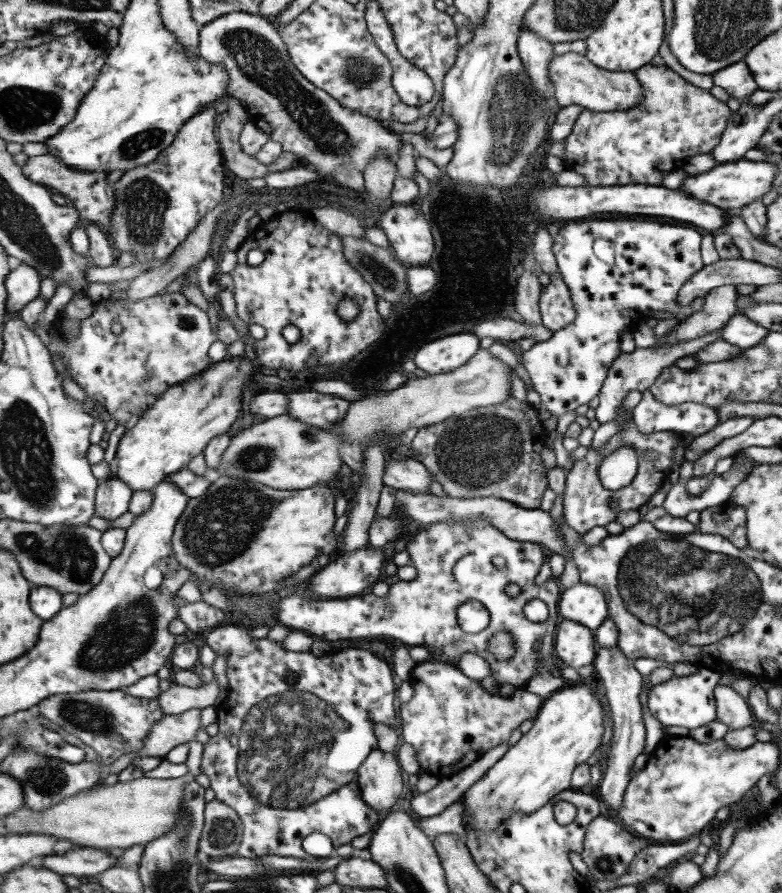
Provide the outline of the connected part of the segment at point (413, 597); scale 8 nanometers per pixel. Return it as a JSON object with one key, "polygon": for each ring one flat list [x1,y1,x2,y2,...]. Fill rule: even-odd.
{"polygon":[[477,518,473,522,435,522,431,526,421,526,417,534,411,534,405,550,411,556,417,578,411,582,399,580,391,588,391,594,387,598,367,592,349,600,323,600,313,596,305,588,299,588,281,600,275,622,293,630,307,632,315,640,323,638,333,646,349,638,359,640,373,636,391,636,401,640,405,646,439,648,443,650,443,654,449,656,449,660,453,660,453,664,457,664,465,652,473,652,491,664,493,678,501,686,515,684,519,690,527,686,527,682,539,672,539,668,547,666,549,672,555,668,551,648,555,644,555,630,559,626,557,606,563,590,553,578,543,584,537,584,535,580,541,566,549,560,549,552,545,546,517,542,505,536,499,528,487,524,485,518],[495,556,505,560,503,570,491,564],[507,584,519,584,521,594,515,600,505,594],[531,600,547,602,547,622,531,622,525,616,525,606],[467,602,483,602,491,612,491,626,485,632,467,634,461,628,459,608],[503,630,511,632,517,642,517,654,509,662,499,662,489,652,491,638],[539,640,543,642,543,648,537,654,533,646]]}

